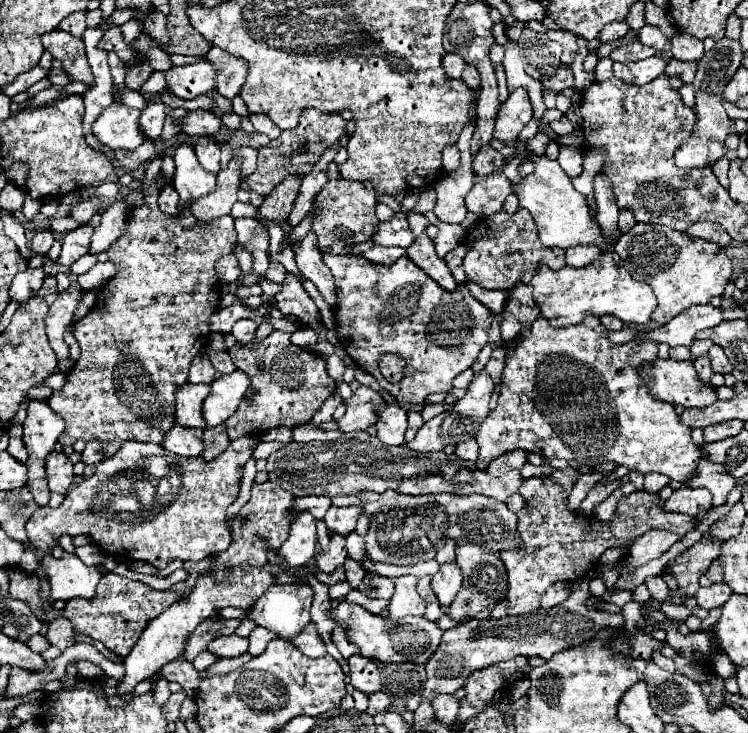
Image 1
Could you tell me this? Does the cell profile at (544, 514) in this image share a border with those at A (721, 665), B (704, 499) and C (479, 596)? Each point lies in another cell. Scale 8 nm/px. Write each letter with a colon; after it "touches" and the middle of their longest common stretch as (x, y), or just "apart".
A: apart
B: touches (675, 512)
C: touches (506, 573)

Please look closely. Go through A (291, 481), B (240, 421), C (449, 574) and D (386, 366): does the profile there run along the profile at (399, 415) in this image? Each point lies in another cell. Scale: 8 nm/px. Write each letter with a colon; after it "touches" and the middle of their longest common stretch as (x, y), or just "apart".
A: touches (393, 445)
B: apart
C: apart
D: apart

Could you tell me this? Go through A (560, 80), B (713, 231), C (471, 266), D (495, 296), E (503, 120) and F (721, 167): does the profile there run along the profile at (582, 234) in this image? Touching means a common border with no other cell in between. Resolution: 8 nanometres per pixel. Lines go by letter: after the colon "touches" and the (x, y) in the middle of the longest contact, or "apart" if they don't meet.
A: apart
B: apart
C: touches (537, 230)
D: apart
E: apart
F: apart

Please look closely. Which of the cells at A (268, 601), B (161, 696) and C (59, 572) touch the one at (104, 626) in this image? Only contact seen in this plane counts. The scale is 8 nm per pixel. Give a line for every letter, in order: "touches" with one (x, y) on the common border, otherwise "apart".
A: apart
B: apart
C: touches (84, 597)

